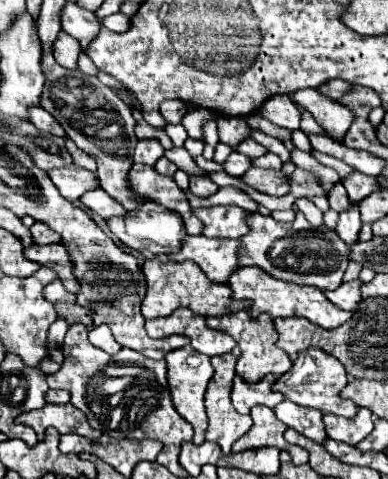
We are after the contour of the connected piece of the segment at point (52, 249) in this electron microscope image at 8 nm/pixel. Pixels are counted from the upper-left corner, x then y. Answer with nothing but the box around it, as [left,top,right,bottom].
[25,243,81,293]

